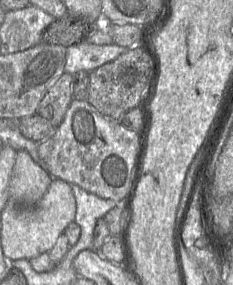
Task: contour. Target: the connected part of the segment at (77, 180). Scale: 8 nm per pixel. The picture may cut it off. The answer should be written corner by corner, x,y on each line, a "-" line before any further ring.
74,98
51,138
52,151
44,162
53,178
76,184
100,198
121,202
132,177
138,144
135,131
103,117
87,100

